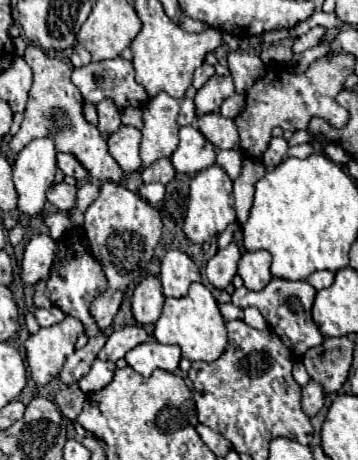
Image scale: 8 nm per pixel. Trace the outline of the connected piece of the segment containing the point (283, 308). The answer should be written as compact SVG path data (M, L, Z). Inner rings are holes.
M273 277L265 289L261 291L249 291L247 287L241 287L241 289L235 289L235 293L231 295L231 301L235 307L257 307L263 317L267 319L267 323L271 325L271 329L283 337L283 341L287 341L285 345L297 355L301 357L307 349L315 347L315 345L321 345L323 343L323 335L319 333L317 325L313 323L311 319L311 305L313 305L313 299L315 299L315 289L307 283L307 281L289 281L289 279L279 279L279 277Z

